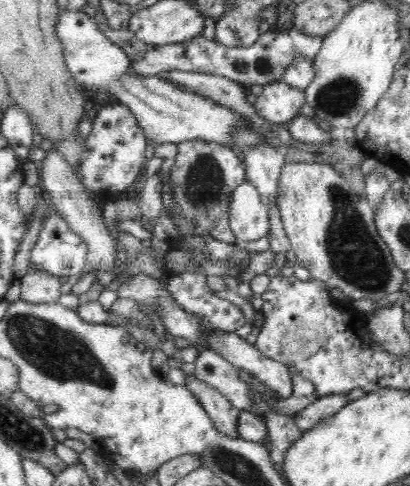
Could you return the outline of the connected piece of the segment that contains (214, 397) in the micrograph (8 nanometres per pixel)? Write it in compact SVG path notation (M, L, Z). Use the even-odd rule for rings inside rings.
M186 374L184 387L190 389L198 397L218 432L226 436L238 437L236 422L238 422L240 409L232 406L228 398L218 392L216 388L195 378L194 375Z

